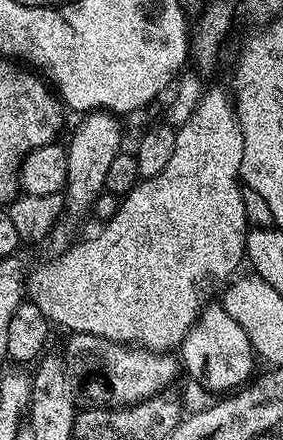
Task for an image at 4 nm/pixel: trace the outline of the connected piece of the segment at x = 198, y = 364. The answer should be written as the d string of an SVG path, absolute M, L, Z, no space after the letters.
M214 304L203 309L194 327L186 334L180 347L180 362L185 373L187 370L204 389L230 392L250 382L255 373L256 355L250 347L244 328L240 328L240 324L236 324L232 316L228 316L221 304Z

